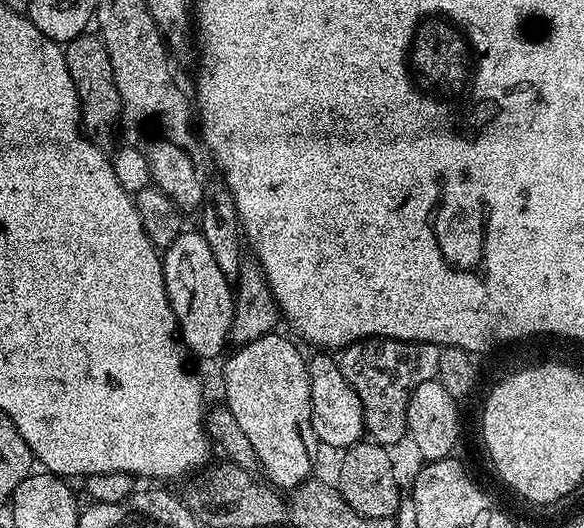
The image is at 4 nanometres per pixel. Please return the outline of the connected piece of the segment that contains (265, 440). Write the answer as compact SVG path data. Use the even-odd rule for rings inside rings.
M279 331L271 332L235 349L236 353L224 364L223 403L230 414L238 418L238 426L242 426L246 438L250 438L250 446L254 446L254 454L258 454L260 472L268 475L267 483L280 490L291 490L313 475L318 441L310 414L308 360L286 337L280 335Z

